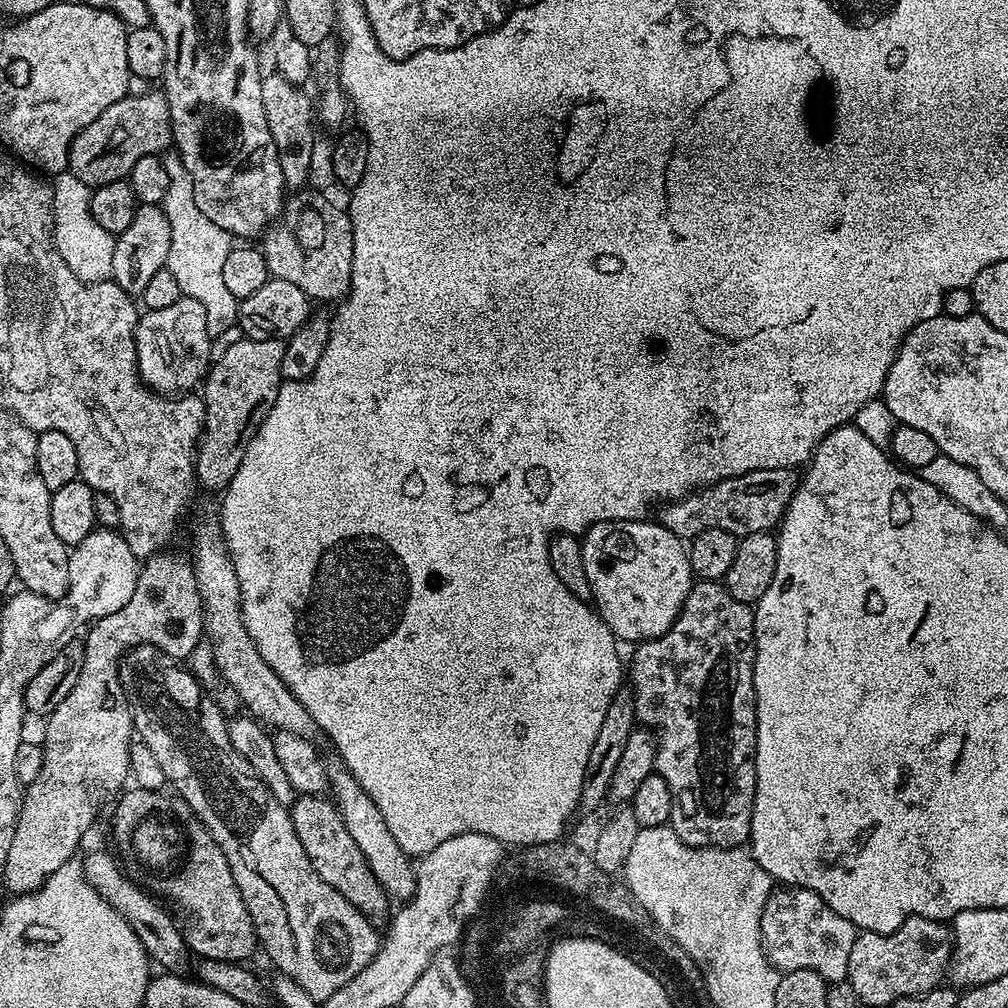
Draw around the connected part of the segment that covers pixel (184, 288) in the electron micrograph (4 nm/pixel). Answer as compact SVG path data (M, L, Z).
M168 152L162 159L166 166L167 178L170 180L162 201L163 210L171 226L170 254L167 255L166 267L177 279L181 293L202 303L206 310L208 335L219 338L237 323L239 301L223 281L223 263L226 262L226 256L233 247L234 240L220 226L215 226L199 209L194 199L193 179L190 178L189 171L179 155Z

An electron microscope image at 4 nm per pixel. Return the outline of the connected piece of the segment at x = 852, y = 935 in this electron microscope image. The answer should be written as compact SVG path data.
M805 888L773 891L760 920L760 943L773 968L781 973L814 970L829 982L847 981L850 950L854 950L857 935L858 929L849 920L834 914L818 894Z

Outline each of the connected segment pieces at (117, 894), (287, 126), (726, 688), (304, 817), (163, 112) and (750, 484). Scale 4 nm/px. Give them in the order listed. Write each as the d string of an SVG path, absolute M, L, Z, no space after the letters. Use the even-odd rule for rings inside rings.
M96 852L93 856L83 857L82 863L86 882L90 882L90 886L94 886L96 893L107 904L114 906L114 910L118 910L118 914L122 914L122 918L126 918L130 930L134 930L134 934L138 934L149 961L153 965L161 964L164 967L161 969L168 974L187 973L190 949L188 943L184 941L183 931L178 924L176 928L171 916L151 900L153 897L147 891L129 879L124 870L118 867L117 859L113 855L112 857L103 856L102 853Z
M265 75L262 79L262 110L266 110L266 126L270 126L270 138L278 150L278 162L282 166L284 183L289 189L300 190L309 183L314 100L304 93L303 87L291 84L285 76Z
M697 579L692 585L690 594L686 598L683 608L680 610L680 616L670 626L670 630L666 630L666 634L662 634L653 640L645 640L635 645L636 653L632 656L632 685L630 691L633 695L632 701L636 707L637 721L644 728L651 730L656 738L656 767L655 775L661 776L668 786L670 786L670 794L672 795L672 818L670 827L672 831L678 834L678 838L682 842L689 844L691 848L739 848L749 843L752 835L752 811L754 810L754 798L756 797L756 691L754 690L754 666L756 665L756 614L751 603L744 603L732 597L727 588L719 580L701 580Z
M297 795L296 801L290 806L292 821L294 822L294 834L298 834L298 842L302 842L302 850L306 850L306 858L310 858L310 866L342 898L346 898L357 908L367 920L379 922L387 921L390 916L388 904L390 897L374 878L362 850L358 850L358 842L350 838L348 828L340 817L337 805L331 799L319 796Z
M163 91L125 94L102 110L90 126L80 129L68 146L67 171L72 172L76 180L90 186L109 184L125 179L138 158L163 153L172 143L172 119Z
M763 468L747 472L741 476L732 475L725 480L719 480L717 484L709 484L695 492L683 496L681 500L668 502L659 509L658 523L666 526L675 536L688 542L692 537L702 534L702 530L726 530L738 538L759 532L767 532L775 529L784 518L784 511L790 506L798 487L797 473L791 468Z

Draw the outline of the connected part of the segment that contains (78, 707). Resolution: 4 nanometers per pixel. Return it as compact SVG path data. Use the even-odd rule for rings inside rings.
M169 550L161 551L155 556L147 557L143 561L140 577L138 578L138 586L134 586L134 598L130 598L130 602L126 602L126 606L122 606L122 610L116 610L114 614L106 614L106 618L95 621L91 625L92 628L88 632L88 637L83 637L85 660L82 662L82 670L77 674L77 680L73 684L73 689L67 694L66 698L58 704L51 715L47 717L48 729L44 732L44 740L42 739L42 747L44 750L44 761L42 762L42 770L38 770L38 778L34 778L34 782L26 785L22 792L20 802L20 817L16 823L14 830L14 838L10 842L10 854L6 858L6 866L2 870L2 876L5 876L12 884L17 884L20 890L24 892L33 892L37 888L41 888L48 880L50 874L54 874L54 870L58 870L67 860L73 859L77 855L76 847L80 844L80 839L88 832L88 827L92 824L92 815L95 814L96 796L92 793L92 784L105 784L108 788L123 789L126 784L128 770L128 750L130 747L130 739L128 740L128 732L133 731L132 708L128 705L128 695L124 693L124 687L120 681L120 666L122 658L127 656L133 648L143 648L147 646L149 649L155 650L157 653L163 654L168 658L180 658L176 656L188 656L200 644L200 636L206 632L206 617L204 614L204 602L200 599L200 588L196 585L196 569L193 561L188 560L184 556L175 556Z

